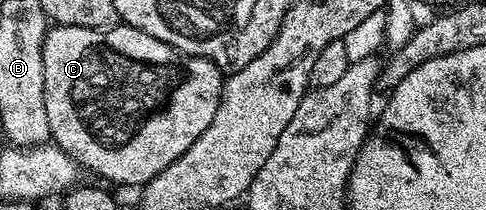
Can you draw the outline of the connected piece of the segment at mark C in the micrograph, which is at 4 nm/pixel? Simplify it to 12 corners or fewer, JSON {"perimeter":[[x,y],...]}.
{"perimeter":[[123,24],[53,25],[51,141],[143,187],[218,112],[222,72]]}

